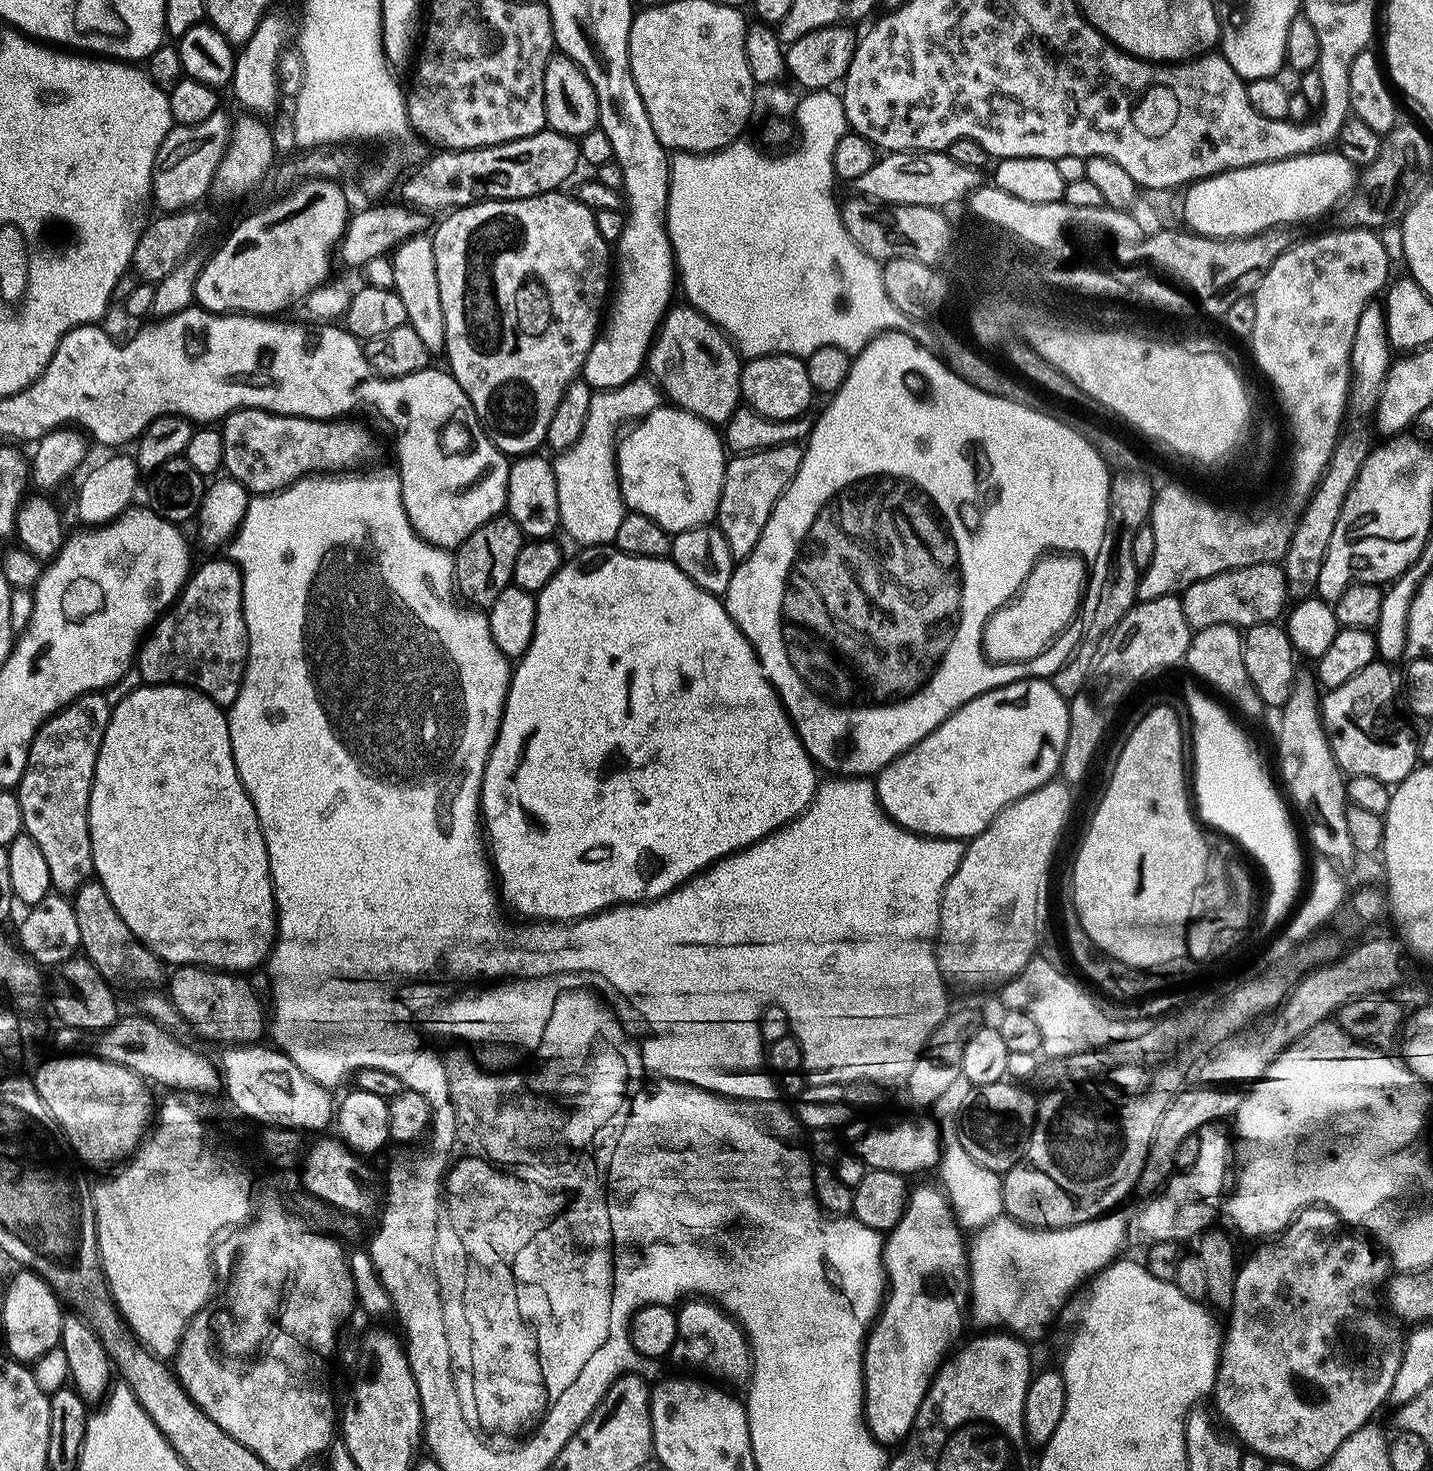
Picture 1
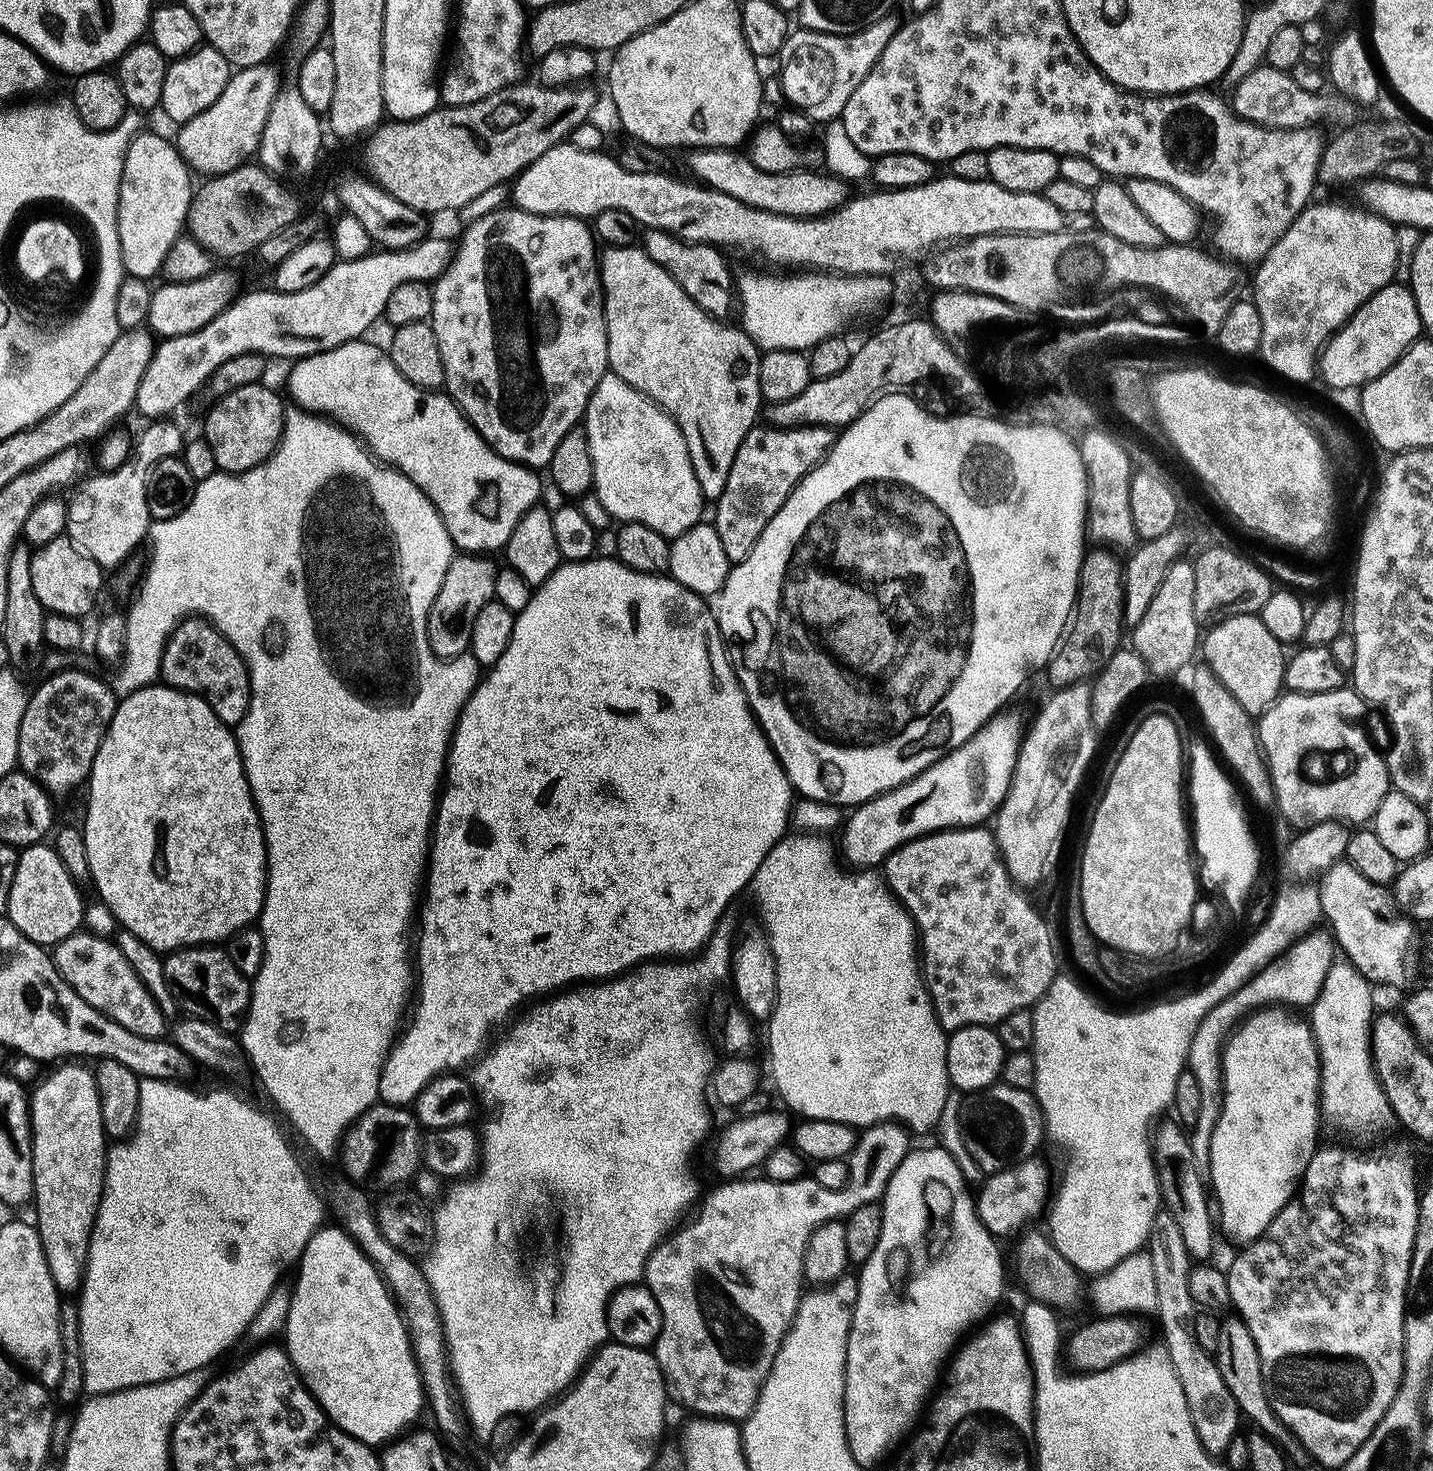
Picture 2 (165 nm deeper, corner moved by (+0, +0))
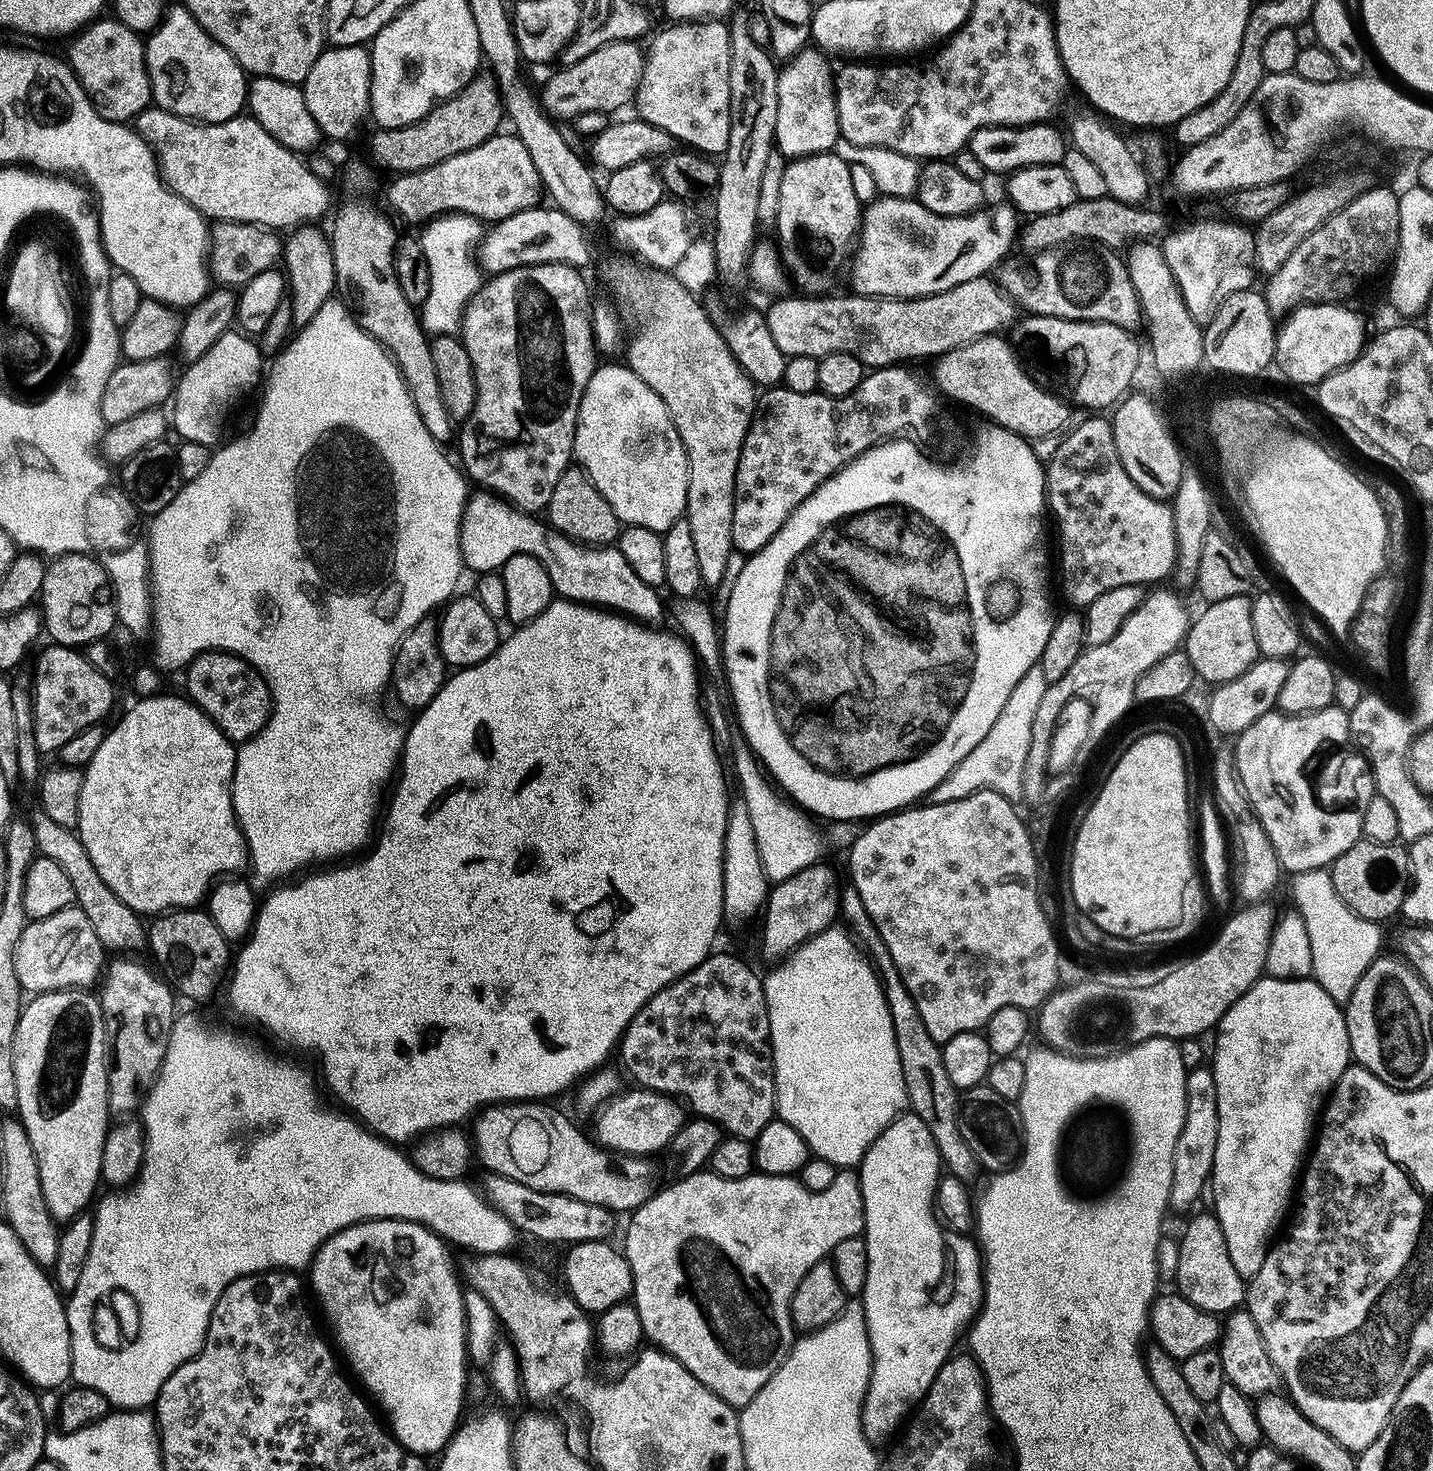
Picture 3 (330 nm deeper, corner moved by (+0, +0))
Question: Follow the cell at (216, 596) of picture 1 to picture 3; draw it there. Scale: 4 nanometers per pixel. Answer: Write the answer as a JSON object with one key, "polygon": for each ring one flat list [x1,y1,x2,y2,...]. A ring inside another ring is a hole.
{"polygon":[[203,652,187,665,188,692,187,699,191,700,197,708,202,709,211,720,216,723,218,730,233,744,243,746,249,740,268,727,268,719,272,717,272,695,268,684,262,678,260,671,252,664,247,664,241,656,233,656,230,652]]}

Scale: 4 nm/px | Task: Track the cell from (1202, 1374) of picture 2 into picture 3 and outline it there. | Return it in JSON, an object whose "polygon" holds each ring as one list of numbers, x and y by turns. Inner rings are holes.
{"polygon":[[1193,1067,1186,1082,1186,1122,1174,1150,1174,1182,1170,1190,1170,1208,1175,1212,1191,1213,1204,1188,1209,1187,1214,1158,1218,1154,1218,1092,1211,1067]]}

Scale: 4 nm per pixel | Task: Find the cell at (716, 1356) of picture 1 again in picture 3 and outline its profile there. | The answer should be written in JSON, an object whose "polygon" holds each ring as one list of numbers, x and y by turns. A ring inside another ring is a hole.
{"polygon":[[711,1170,697,1172,696,1175,685,1175,677,1184,669,1186,665,1192,657,1191,652,1199,647,1200,638,1211,631,1213,628,1224,628,1237,622,1243,622,1251,628,1257,628,1265,632,1268,634,1278,634,1303,642,1318,642,1326,647,1343,658,1348,670,1358,682,1362,706,1390,718,1394,722,1402,732,1408,743,1410,754,1402,761,1394,776,1372,787,1362,794,1345,794,1329,792,1326,792,1303,798,1286,802,1286,802,1278,814,1270,814,1266,825,1263,832,1252,855,1236,863,1237,864,1231,864,1199,860,1189,860,1177,855,1171,844,1170,836,1177,836,1181,822,1193,811,1192,799,1179,790,1176,765,1176,753,1174,741,1180,727,1180]]}

